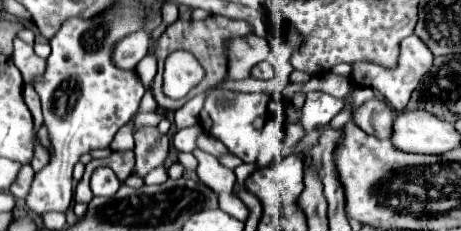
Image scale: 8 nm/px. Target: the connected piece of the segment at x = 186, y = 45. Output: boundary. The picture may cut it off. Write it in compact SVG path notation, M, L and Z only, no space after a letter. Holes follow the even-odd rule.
M208 16L206 20L176 20L174 24L170 24L166 28L166 32L160 36L158 40L158 48L156 48L156 56L158 56L158 74L156 78L152 80L150 84L150 94L154 96L156 104L164 110L172 110L176 112L178 108L182 108L190 98L194 98L196 94L202 94L206 88L210 86L216 86L220 82L226 80L228 76L228 52L226 52L226 42L228 40L234 40L234 38L240 38L240 36L248 36L252 32L252 26L244 20L230 20L226 16ZM176 50L186 50L186 52L192 52L196 56L196 60L202 64L202 68L206 70L206 76L204 80L192 88L182 100L170 100L166 98L164 94L156 94L156 90L160 90L160 80L162 80L162 68L164 68L164 60L168 54L176 52Z

